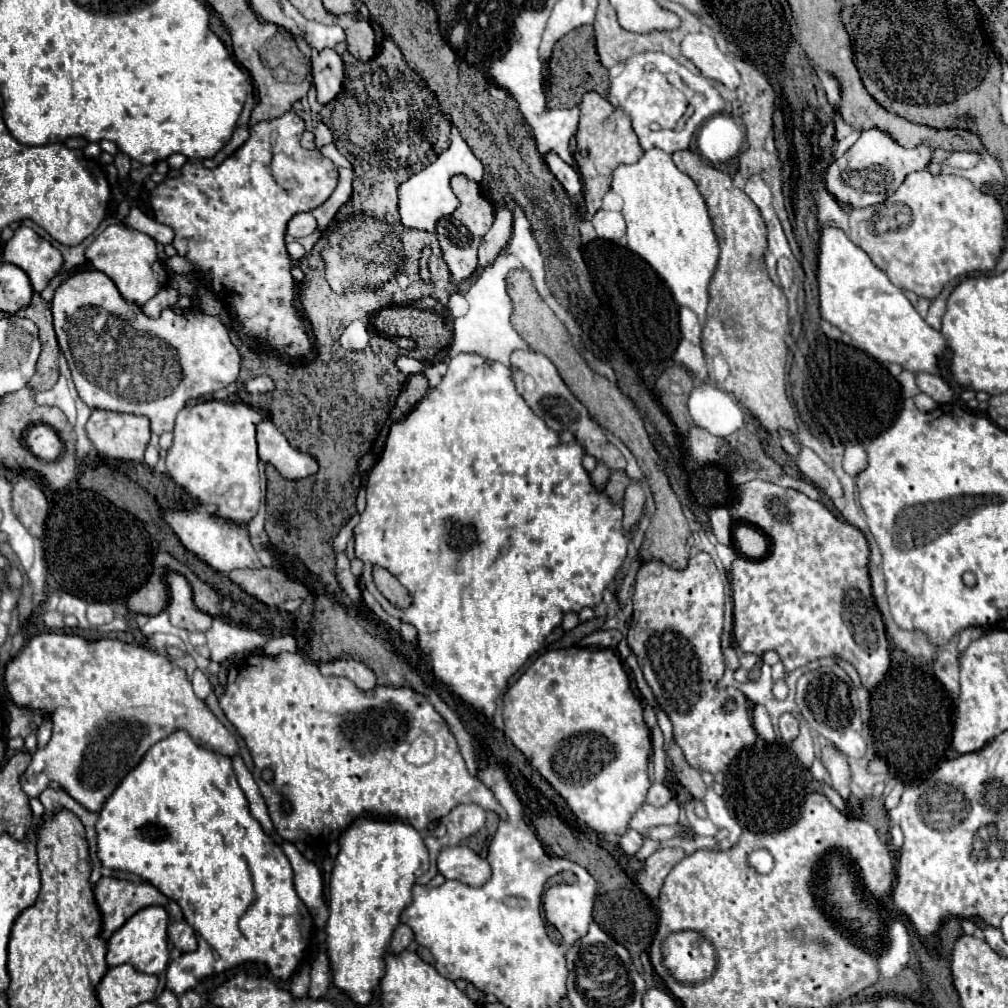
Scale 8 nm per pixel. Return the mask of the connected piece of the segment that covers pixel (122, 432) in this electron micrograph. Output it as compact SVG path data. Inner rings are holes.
M95 408L95 410L91 410L91 416L85 424L85 430L87 430L89 440L101 458L125 460L125 462L143 462L143 454L145 454L145 448L149 444L149 418Z

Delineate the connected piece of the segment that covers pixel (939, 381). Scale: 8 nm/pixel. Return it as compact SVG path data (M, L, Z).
M917 372L915 380L917 380L919 390L925 392L927 396L931 396L937 404L947 404L947 402L953 400L953 390L945 382L943 376L939 376L939 374L927 374L927 372Z

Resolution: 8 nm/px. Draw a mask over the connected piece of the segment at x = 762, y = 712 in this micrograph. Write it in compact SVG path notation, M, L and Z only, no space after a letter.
M755 706L755 710L753 710L753 726L755 726L757 734L761 738L765 738L767 742L773 742L775 740L775 730L771 726L769 712L765 710L765 706Z

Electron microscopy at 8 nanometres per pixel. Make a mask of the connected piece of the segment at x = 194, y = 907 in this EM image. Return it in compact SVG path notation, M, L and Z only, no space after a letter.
M175 730L171 732L167 738L155 742L145 756L141 758L141 762L129 770L125 774L125 778L119 782L119 786L113 790L113 794L105 800L103 808L99 810L99 818L95 822L95 832L97 832L97 856L101 860L101 864L109 870L121 870L121 872L129 872L129 874L137 874L141 880L145 880L147 884L155 886L159 892L163 892L167 898L175 898L179 902L179 906L183 908L185 920L189 922L189 926L195 930L199 948L197 952L189 952L183 954L181 958L173 960L167 968L167 982L165 988L169 988L175 994L183 994L189 988L193 988L197 984L197 980L235 968L241 962L265 962L269 966L269 970L277 976L277 978L289 978L293 974L293 970L299 966L301 958L303 958L303 950L311 938L311 930L313 930L313 922L309 916L309 910L305 908L305 904L299 900L295 888L293 888L293 870L291 864L287 860L287 856L283 854L283 848L277 846L273 842L273 838L269 834L265 834L265 830L261 828L261 824L251 816L249 812L249 802L243 794L243 790L237 784L237 776L233 770L233 760L229 756L205 750L201 746L197 746L193 742L193 738L185 732L185 730Z

